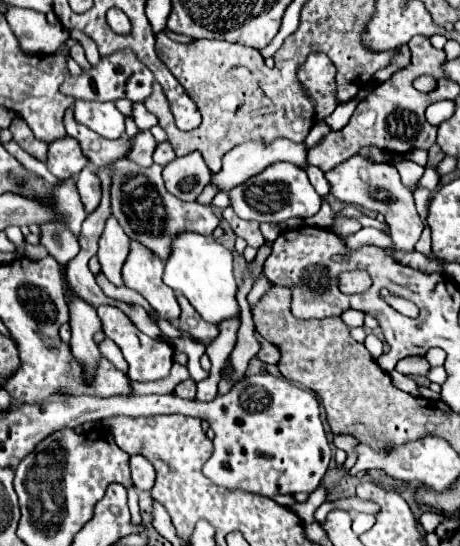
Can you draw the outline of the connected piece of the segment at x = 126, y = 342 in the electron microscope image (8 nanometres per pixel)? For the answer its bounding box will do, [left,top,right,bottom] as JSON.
[97,306,173,382]

